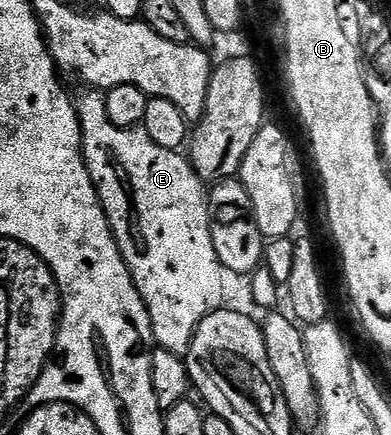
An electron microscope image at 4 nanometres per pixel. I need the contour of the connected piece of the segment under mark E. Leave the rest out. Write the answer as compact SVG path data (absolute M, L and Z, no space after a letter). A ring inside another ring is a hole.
M98 90L85 91L76 96L76 107L88 174L96 186L120 254L136 282L136 290L140 290L140 298L144 298L146 303L154 331L153 343L164 350L172 350L172 354L185 357L190 351L194 331L208 314L223 307L222 295L226 292L226 284L222 281L224 269L216 258L216 246L212 246L207 185L181 151L173 152L164 150L164 146L156 146L156 142L148 138L145 128L112 126L105 95Z

